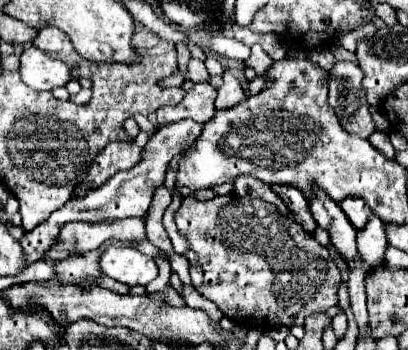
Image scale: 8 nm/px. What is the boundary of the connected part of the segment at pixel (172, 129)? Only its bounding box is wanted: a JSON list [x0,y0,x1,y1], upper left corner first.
[20,119,202,263]

